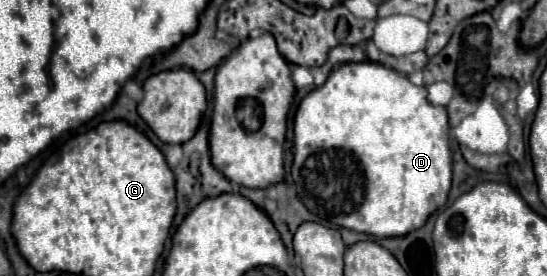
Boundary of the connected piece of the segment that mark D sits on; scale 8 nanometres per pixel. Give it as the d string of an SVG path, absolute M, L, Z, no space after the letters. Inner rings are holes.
M347 62L337 66L327 82L323 86L317 86L311 90L299 104L297 114L295 114L295 156L293 156L293 166L291 166L291 176L297 186L297 194L301 202L319 218L341 226L349 228L355 232L365 232L373 234L377 238L391 238L391 236L405 236L417 228L421 228L431 212L441 208L447 200L449 188L451 188L451 150L449 150L449 122L447 122L447 110L443 106L433 106L427 102L427 90L425 86L417 86L409 82L407 76L401 76L395 70L389 70L383 64L377 62Z

